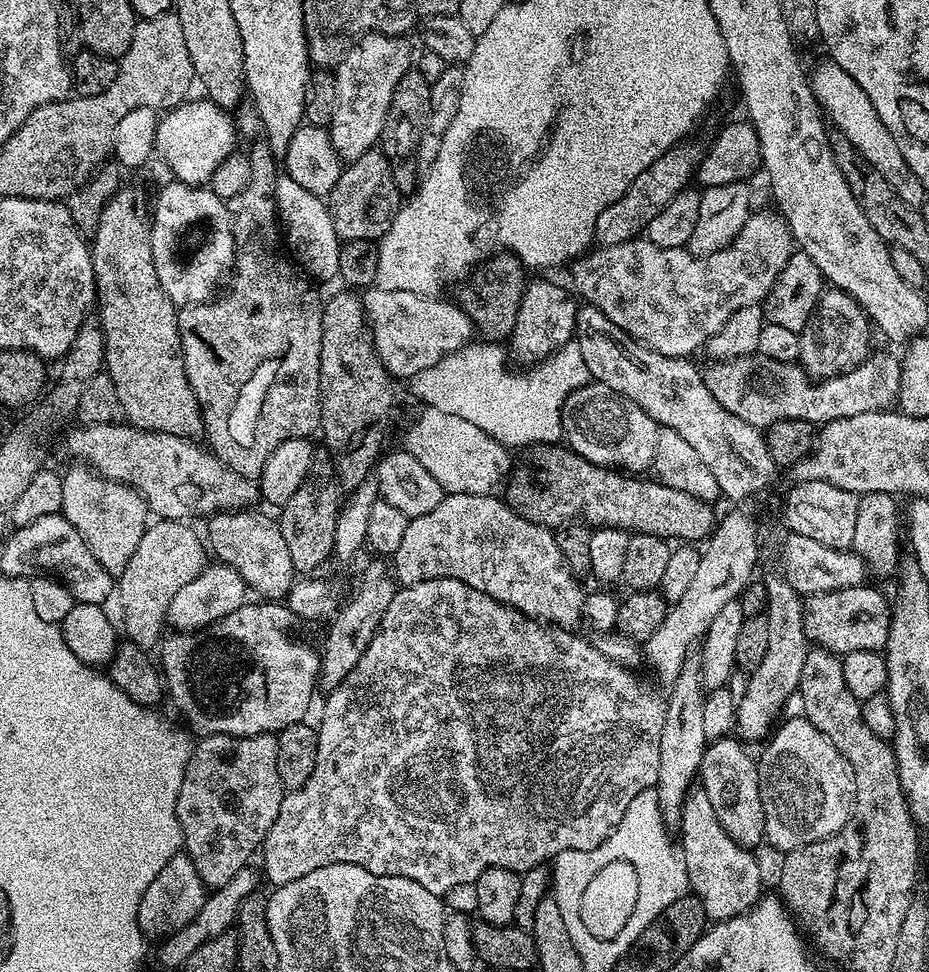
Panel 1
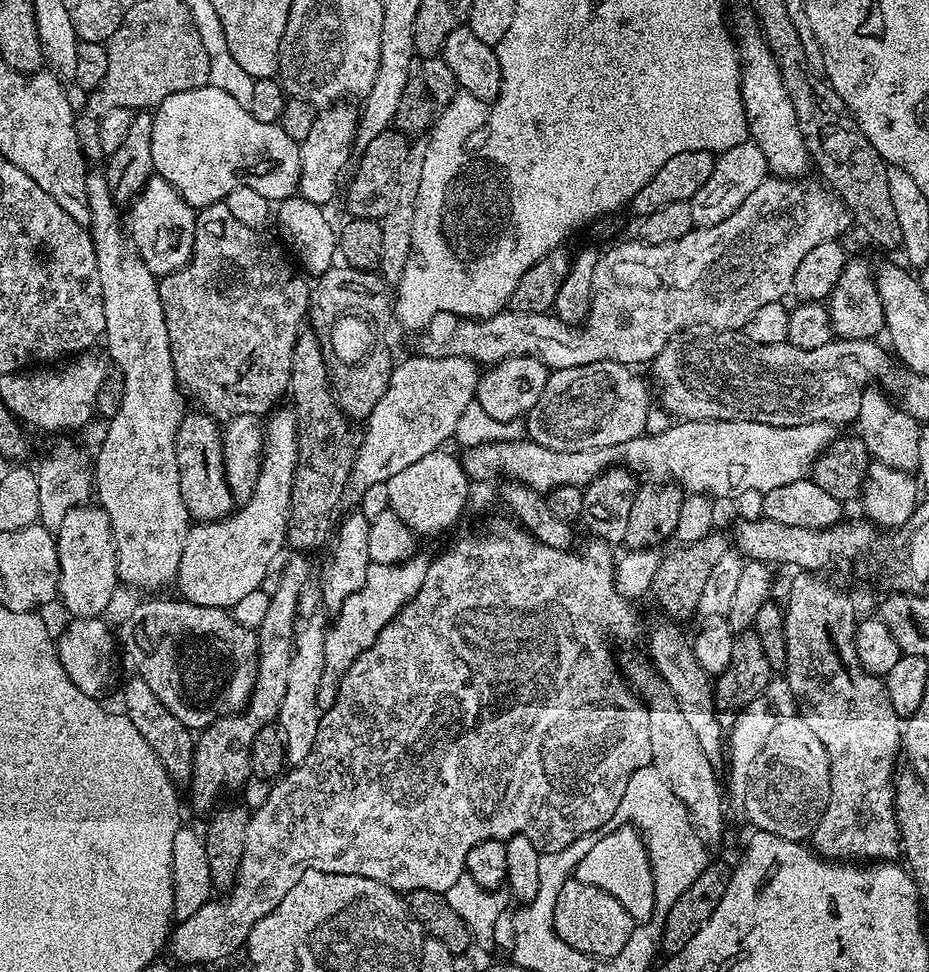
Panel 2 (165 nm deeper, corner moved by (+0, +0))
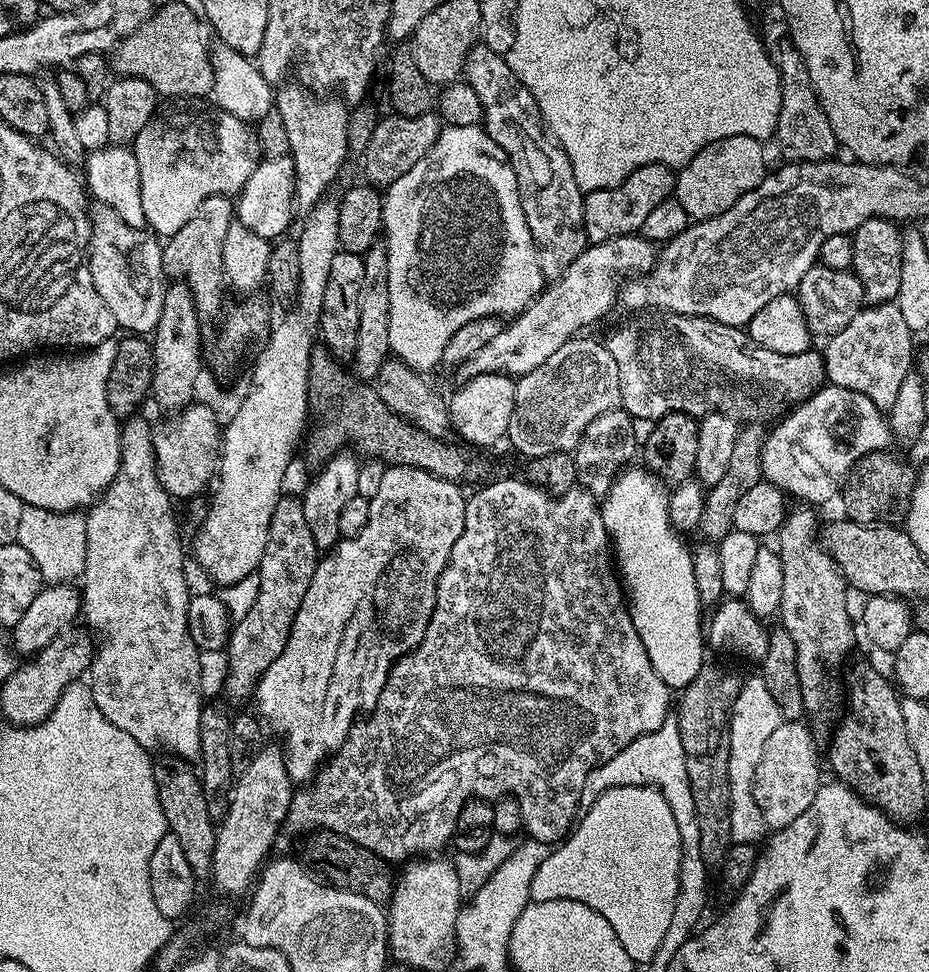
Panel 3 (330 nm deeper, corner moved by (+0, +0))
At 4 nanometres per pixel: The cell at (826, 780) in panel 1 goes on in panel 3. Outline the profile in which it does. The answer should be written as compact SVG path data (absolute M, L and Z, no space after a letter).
M785 719L778 726L778 730L770 734L765 748L762 749L762 758L758 758L758 770L754 770L754 802L758 802L758 810L762 810L762 818L772 830L790 826L790 822L794 822L798 814L804 813L806 806L814 802L822 783L822 760L821 757L820 760L816 757L816 744L812 741L812 732L796 720L799 719Z

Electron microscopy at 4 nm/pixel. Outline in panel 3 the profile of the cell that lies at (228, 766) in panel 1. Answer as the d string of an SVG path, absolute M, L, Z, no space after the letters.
M280 499L274 506L274 516L270 518L266 548L262 550L256 576L258 598L254 598L250 614L235 621L228 637L228 677L224 680L224 688L230 699L244 700L247 696L249 699L255 693L261 674L274 658L278 658L278 654L282 654L282 650L286 650L294 626L294 614L298 614L302 598L306 590L310 590L310 578L314 578L317 563L318 549L314 534L310 534L310 526L306 526L303 503L299 499Z

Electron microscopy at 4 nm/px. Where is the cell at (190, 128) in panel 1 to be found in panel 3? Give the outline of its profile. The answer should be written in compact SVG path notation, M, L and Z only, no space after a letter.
M222 111L212 116L184 116L180 124L172 124L164 128L160 118L153 118L138 134L131 145L131 151L138 162L138 174L141 175L141 206L145 215L146 225L157 237L167 238L178 234L190 218L211 196L235 197L246 186L246 178L254 174L260 165L262 155L257 136L257 129L245 122L234 118L234 114Z

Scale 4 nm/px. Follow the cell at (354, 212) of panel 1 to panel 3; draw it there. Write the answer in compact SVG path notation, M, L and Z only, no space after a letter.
M429 110L420 116L398 116L395 114L381 115L374 126L374 134L370 134L370 142L364 147L362 159L364 159L363 179L372 187L386 190L414 162L418 162L434 146L434 142L440 137L442 121L435 111Z

